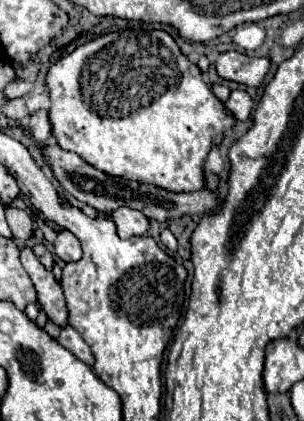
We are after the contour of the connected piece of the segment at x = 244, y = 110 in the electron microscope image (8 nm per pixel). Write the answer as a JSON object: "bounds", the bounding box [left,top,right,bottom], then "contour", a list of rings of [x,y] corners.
{"bounds":[226,90,254,120],"contour":[[[234,90],[226,102],[226,108],[232,112],[232,116],[236,120],[248,120],[250,118],[250,112],[252,112],[252,106],[254,102],[250,100],[250,96],[242,90]]]}

